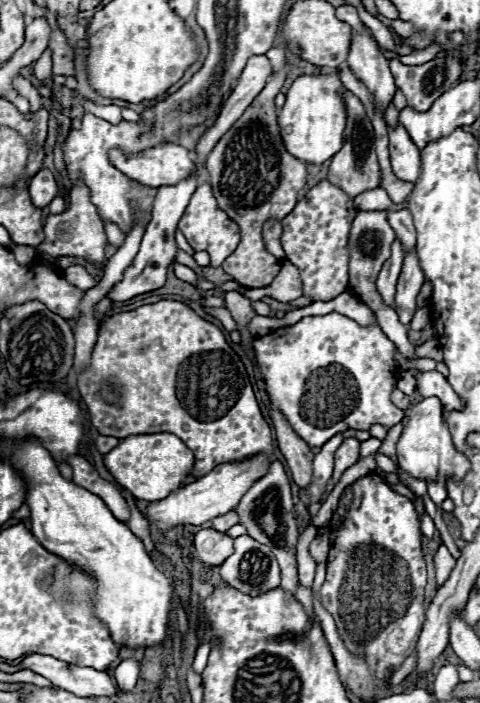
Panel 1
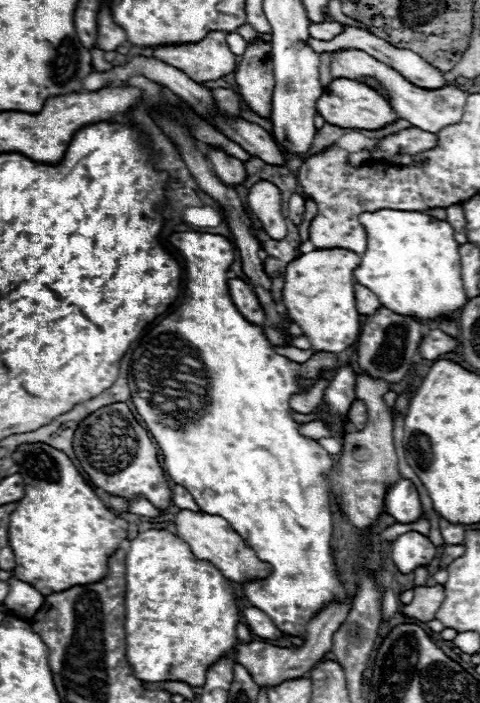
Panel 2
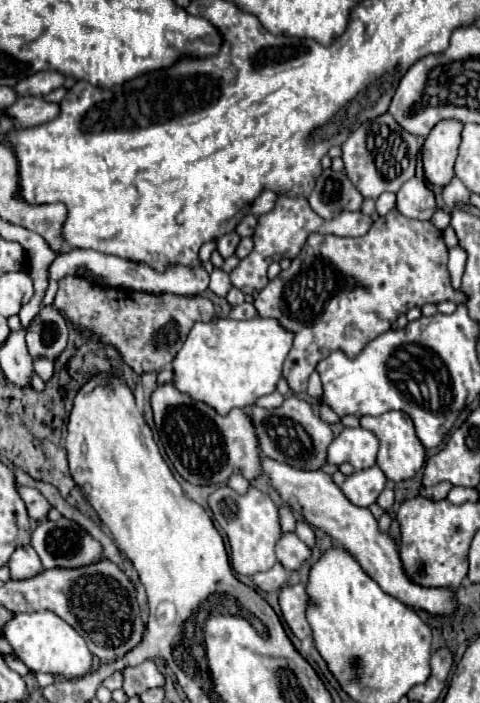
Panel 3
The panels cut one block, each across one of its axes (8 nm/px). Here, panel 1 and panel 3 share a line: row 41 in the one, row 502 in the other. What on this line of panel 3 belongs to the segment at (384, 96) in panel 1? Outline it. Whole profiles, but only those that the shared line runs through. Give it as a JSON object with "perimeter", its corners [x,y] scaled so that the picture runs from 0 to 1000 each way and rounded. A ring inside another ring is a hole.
{"perimeter":[[[788,663],[775,666],[758,666],[758,669],[742,669],[738,674],[721,677],[717,688],[708,691],[708,697],[717,700],[717,706],[742,717],[742,720],[771,720],[783,714],[788,703],[796,700],[804,686],[800,671]]]}

